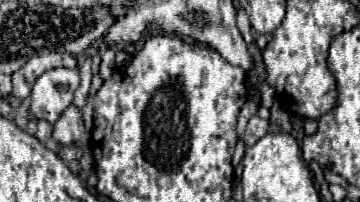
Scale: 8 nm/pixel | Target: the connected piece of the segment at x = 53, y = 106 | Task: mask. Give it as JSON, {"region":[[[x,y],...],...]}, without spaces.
{"region":[[[54,68],[44,72],[30,94],[30,110],[36,118],[44,118],[54,124],[60,114],[72,104],[74,92],[80,86],[78,70]]]}

